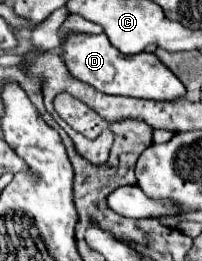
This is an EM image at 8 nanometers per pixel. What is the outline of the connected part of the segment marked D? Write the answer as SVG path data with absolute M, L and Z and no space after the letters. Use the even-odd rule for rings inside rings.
M103 33L69 35L63 43L63 59L73 77L77 77L83 83L89 83L91 87L107 95L127 95L153 101L177 101L185 97L183 83L153 53L123 55L109 43L109 39Z

